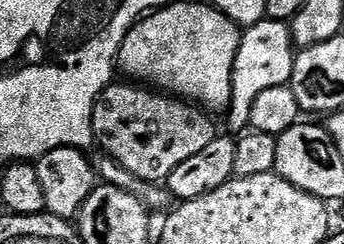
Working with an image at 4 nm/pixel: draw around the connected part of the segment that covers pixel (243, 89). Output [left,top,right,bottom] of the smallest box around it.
[225,19,297,134]

